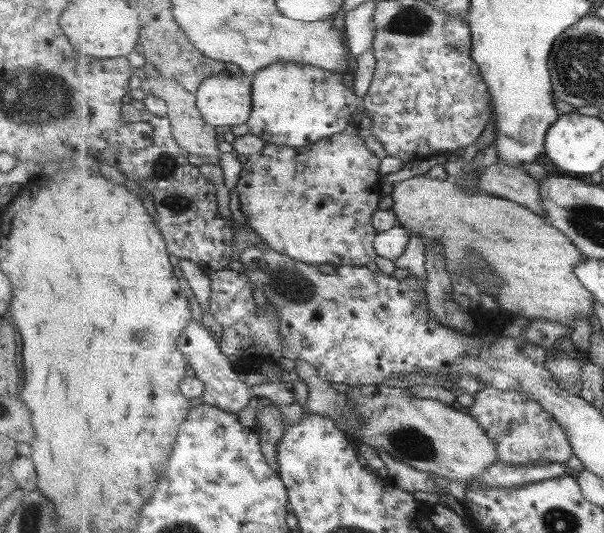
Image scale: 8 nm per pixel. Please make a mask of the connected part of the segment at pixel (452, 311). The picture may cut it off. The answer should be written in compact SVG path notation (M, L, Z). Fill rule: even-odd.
M433 241L426 247L426 295L428 295L428 307L432 315L446 324L448 327L462 331L466 335L472 335L476 329L476 318L466 309L454 303L454 285L452 274L448 272L443 255L443 245L439 241Z

